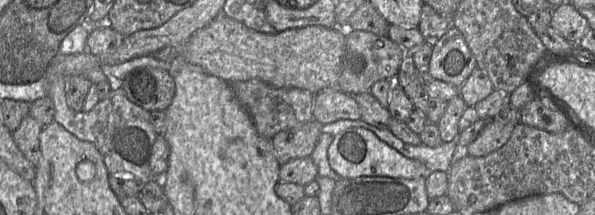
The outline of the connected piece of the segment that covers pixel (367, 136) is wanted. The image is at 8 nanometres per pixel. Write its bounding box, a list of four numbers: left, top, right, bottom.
[328,127,430,179]

